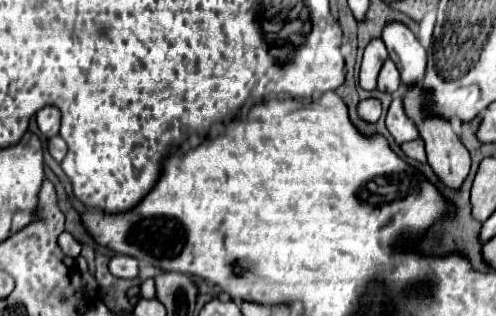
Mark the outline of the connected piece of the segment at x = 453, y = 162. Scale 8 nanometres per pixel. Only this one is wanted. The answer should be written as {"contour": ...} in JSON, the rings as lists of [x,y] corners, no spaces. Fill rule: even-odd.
{"contour":[[[421,87],[417,89],[407,89],[405,97],[403,97],[405,105],[407,105],[407,113],[409,117],[415,121],[419,133],[421,133],[421,139],[425,141],[425,151],[427,151],[427,163],[431,165],[431,169],[435,171],[435,175],[439,177],[439,181],[443,185],[447,185],[449,189],[459,189],[469,173],[469,165],[471,165],[471,157],[469,157],[469,151],[463,147],[461,141],[457,141],[457,135],[451,127],[449,121],[445,119],[439,119],[439,117],[431,117],[431,115],[423,115],[423,91]]]}

